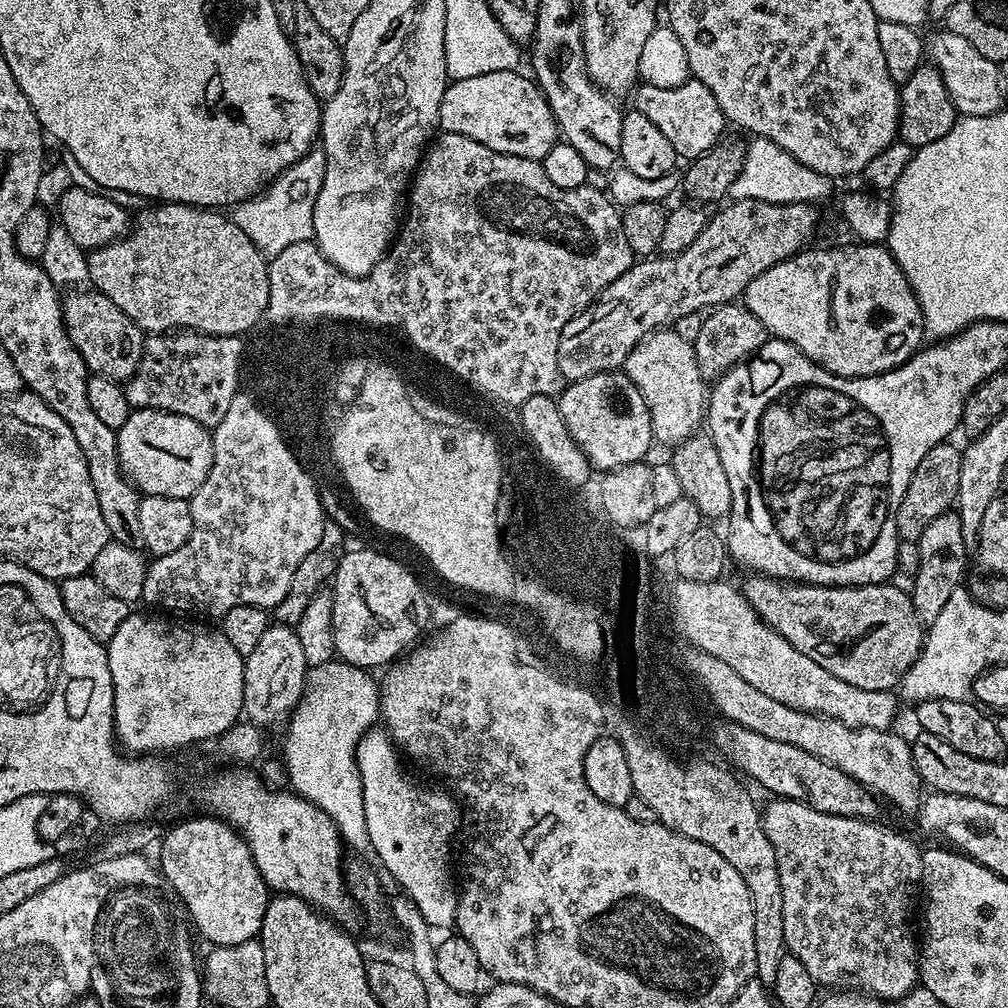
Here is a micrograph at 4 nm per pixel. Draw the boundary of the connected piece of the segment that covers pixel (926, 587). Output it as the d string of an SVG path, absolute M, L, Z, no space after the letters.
M949 510L938 514L938 518L934 518L934 522L930 522L926 530L922 530L922 538L918 541L920 569L911 581L912 588L910 587L912 605L921 624L932 624L942 611L942 606L946 606L950 594L961 587L963 580L960 579L968 568L968 556L970 560L970 547L962 540L962 522L957 511Z

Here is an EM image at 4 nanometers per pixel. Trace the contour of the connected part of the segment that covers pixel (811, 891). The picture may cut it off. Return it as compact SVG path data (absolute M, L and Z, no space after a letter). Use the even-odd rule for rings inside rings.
M769 801L762 819L766 838L776 851L787 955L798 958L817 985L855 990L889 1002L900 1000L918 984L918 932L912 929L912 915L917 915L918 893L924 879L921 845L871 819L820 813L802 801Z

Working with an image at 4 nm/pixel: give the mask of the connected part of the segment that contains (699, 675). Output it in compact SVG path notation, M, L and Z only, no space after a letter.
M702 651L692 655L696 656L686 660L687 671L691 679L696 679L701 690L712 699L713 706L720 711L719 715L723 719L732 720L758 734L766 734L766 738L774 742L798 746L805 756L813 756L838 767L873 793L880 796L882 794L892 800L902 811L911 814L919 811L922 781L916 764L912 761L911 743L907 739L904 740L889 729L850 728L836 719L818 716L814 712L803 712L782 702L774 702L774 698L762 694L762 690L754 690L754 686L750 686L746 678L734 674L734 670L726 666L726 662Z

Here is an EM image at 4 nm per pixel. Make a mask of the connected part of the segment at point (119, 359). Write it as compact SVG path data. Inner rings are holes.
M72 290L69 296L63 297L64 325L70 334L70 342L82 354L89 373L99 374L110 378L127 382L136 373L136 367L140 365L140 359L144 353L145 333L106 294L95 290Z

